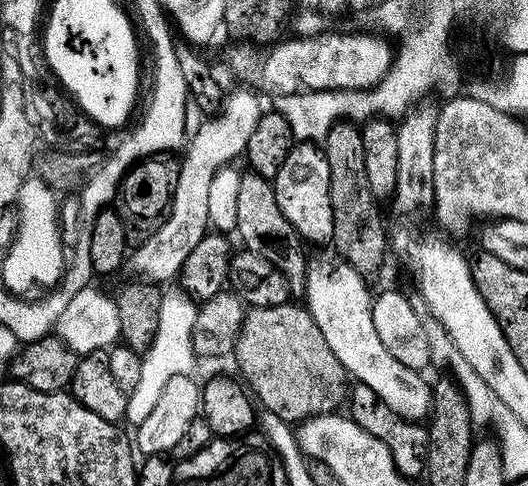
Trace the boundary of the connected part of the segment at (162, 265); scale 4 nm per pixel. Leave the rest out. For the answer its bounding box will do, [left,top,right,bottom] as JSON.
[126,87,262,283]

